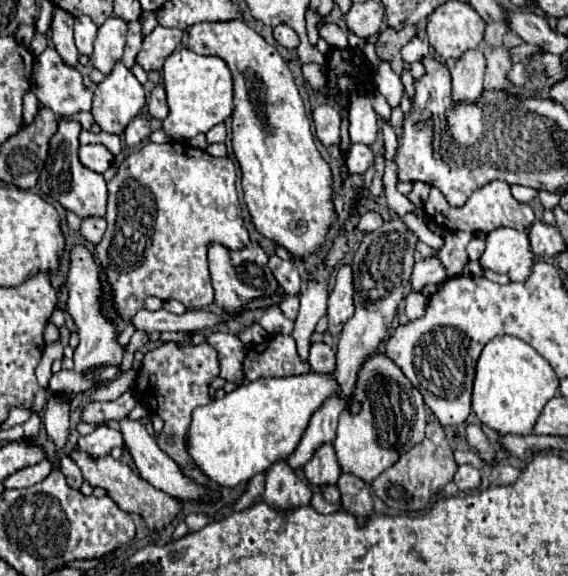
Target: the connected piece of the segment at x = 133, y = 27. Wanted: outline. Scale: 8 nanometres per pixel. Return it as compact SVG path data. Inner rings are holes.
M130 21L130 23L128 23L126 51L124 51L124 59L122 59L122 63L124 63L128 69L132 69L134 59L136 59L136 53L140 51L140 45L142 45L142 25L140 25L140 21Z

